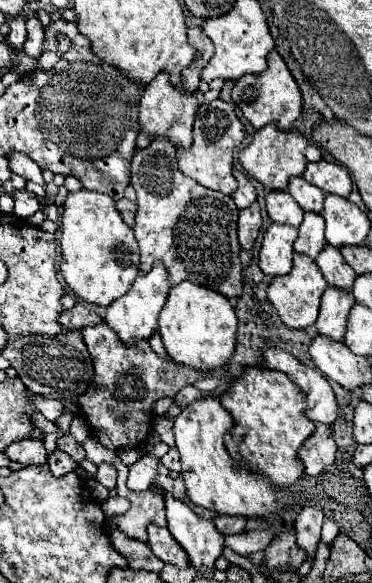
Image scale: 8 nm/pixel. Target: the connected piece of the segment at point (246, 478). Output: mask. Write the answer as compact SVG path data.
M206 395L194 403L190 403L188 407L182 409L182 413L174 419L174 437L176 437L176 449L180 453L180 461L182 461L182 477L186 481L186 489L188 489L188 497L192 503L202 505L206 509L212 509L216 513L224 513L224 515L242 515L242 517L270 517L274 513L280 511L282 507L282 497L280 497L280 489L276 489L272 483L268 481L260 481L258 475L242 469L238 473L232 471L232 459L224 447L224 435L234 427L232 415L222 407L220 403L220 395Z

